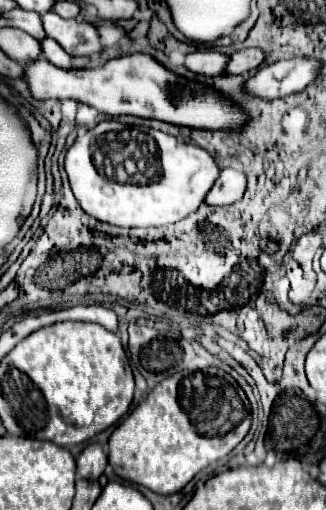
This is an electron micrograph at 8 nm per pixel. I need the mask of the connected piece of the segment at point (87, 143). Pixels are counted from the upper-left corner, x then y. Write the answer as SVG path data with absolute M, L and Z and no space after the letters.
M103 120L85 136L77 138L65 156L65 170L69 176L71 190L77 202L81 204L81 208L89 216L101 222L123 226L123 228L151 228L151 226L175 224L187 218L189 214L197 212L203 202L207 202L209 206L235 204L245 196L245 188L247 188L247 176L241 170L237 168L221 170L215 158L207 150L181 142L175 136L165 134L161 130L147 128L143 124L123 124L119 120Z

